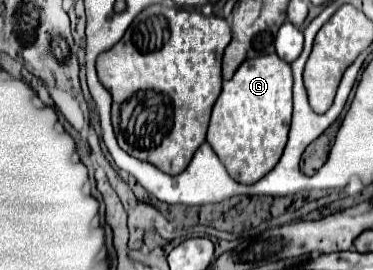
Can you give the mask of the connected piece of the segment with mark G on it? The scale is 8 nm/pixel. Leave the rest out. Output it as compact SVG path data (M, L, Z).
M276 53L244 61L230 81L222 83L222 93L212 109L208 143L230 177L238 183L256 183L280 161L292 115L292 71Z

